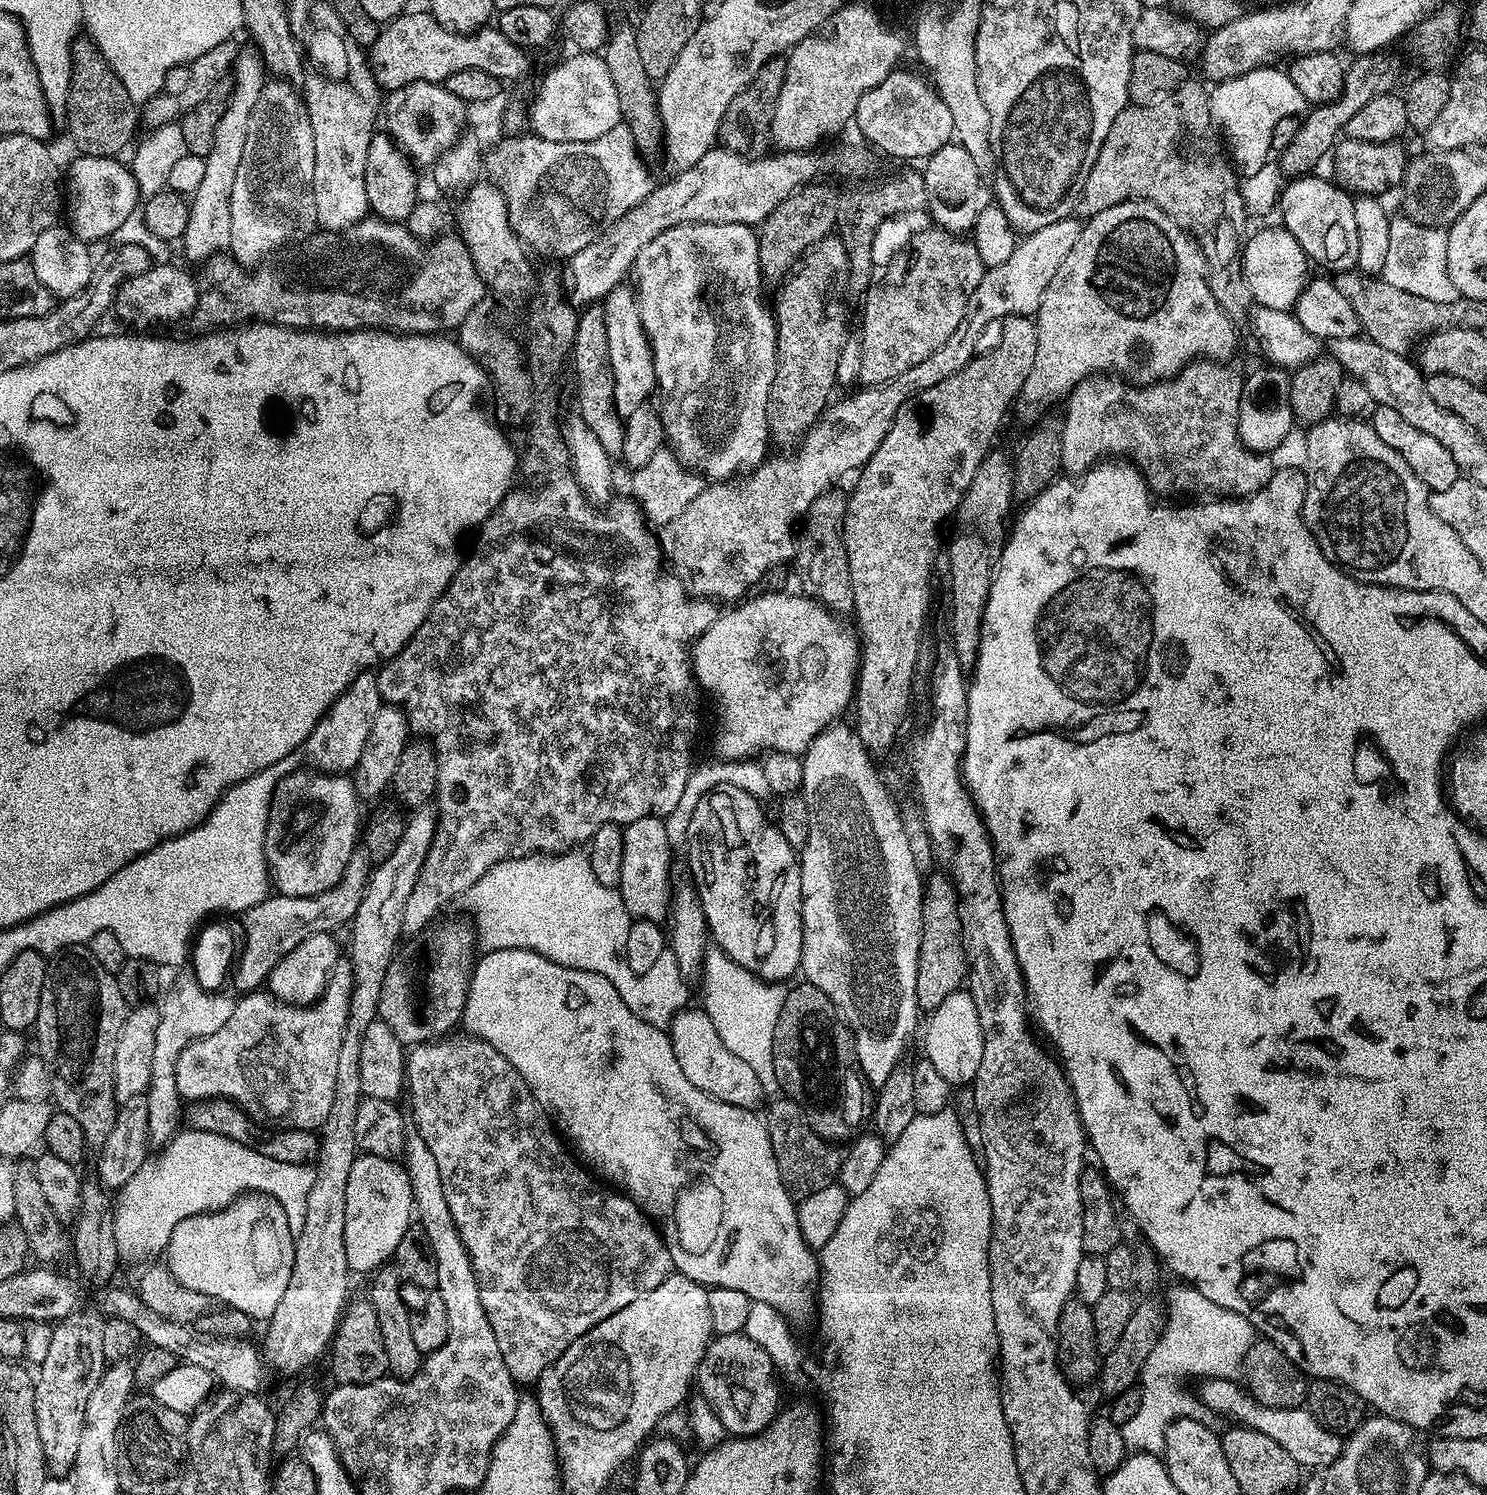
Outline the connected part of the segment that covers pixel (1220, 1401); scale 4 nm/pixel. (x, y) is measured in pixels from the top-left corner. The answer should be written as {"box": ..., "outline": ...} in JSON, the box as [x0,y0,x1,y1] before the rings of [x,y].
{"box":[1198,1377,1345,1470],"outline":[[[1209,1377],[1201,1384],[1203,1386],[1200,1392],[1198,1391],[1199,1399],[1211,1413],[1214,1411],[1228,1416],[1243,1427],[1253,1428],[1258,1430],[1258,1434],[1266,1434],[1269,1438],[1274,1438],[1274,1442],[1278,1442],[1278,1446],[1282,1446],[1282,1450],[1286,1450],[1301,1469],[1319,1470],[1330,1466],[1344,1451],[1345,1441],[1337,1433],[1323,1428],[1312,1417],[1307,1407],[1278,1410],[1270,1406],[1262,1406],[1235,1379]]]}

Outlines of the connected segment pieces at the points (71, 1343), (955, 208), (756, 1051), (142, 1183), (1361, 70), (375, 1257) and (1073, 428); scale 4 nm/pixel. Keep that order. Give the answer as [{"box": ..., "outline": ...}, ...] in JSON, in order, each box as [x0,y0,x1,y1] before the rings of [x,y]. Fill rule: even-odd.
[{"box":[34,1310,106,1478],"outline":[[[79,1310],[59,1321],[51,1330],[48,1349],[44,1352],[44,1361],[40,1364],[40,1373],[34,1376],[34,1414],[38,1422],[38,1438],[42,1442],[44,1463],[53,1477],[64,1478],[76,1467],[78,1458],[78,1442],[82,1439],[82,1426],[86,1418],[86,1402],[90,1402],[90,1394],[94,1394],[94,1386],[102,1378],[106,1361],[102,1354],[102,1330],[105,1317],[99,1311],[86,1312]]]},{"box":[922,143,982,234],"outline":[[[960,143],[942,146],[922,164],[924,193],[928,196],[927,211],[932,211],[931,223],[938,228],[957,234],[971,233],[982,207],[980,200],[980,176],[982,170],[970,158],[969,152]]]},{"box":[702,946,785,1086],"outline":[[[712,946],[705,951],[702,965],[704,976],[704,1001],[702,1007],[707,1012],[710,1022],[714,1022],[714,1030],[718,1030],[718,1038],[726,1042],[726,1050],[730,1050],[754,1074],[758,1074],[758,1082],[762,1086],[776,1084],[774,1074],[774,1026],[778,1026],[778,1014],[782,1010],[785,985],[780,982],[761,980],[755,972],[738,966],[722,949]]]},{"box":[112,1131,312,1265],"outline":[[[177,1131],[163,1145],[160,1157],[140,1168],[114,1196],[112,1225],[116,1255],[121,1261],[143,1265],[147,1256],[163,1253],[172,1232],[186,1218],[202,1212],[218,1212],[245,1194],[263,1194],[279,1204],[293,1234],[306,1222],[306,1198],[312,1185],[311,1167],[288,1164],[287,1159],[268,1156],[252,1149],[251,1143],[239,1144],[218,1134]]]},{"box":[1278,54,1396,178],"outline":[[[1360,54],[1355,57],[1353,64],[1347,65],[1344,73],[1344,85],[1340,91],[1340,96],[1332,100],[1329,104],[1322,104],[1313,107],[1300,120],[1298,134],[1279,153],[1278,165],[1283,175],[1288,178],[1295,178],[1313,171],[1316,160],[1320,160],[1324,155],[1333,151],[1334,145],[1338,140],[1338,133],[1370,102],[1374,97],[1381,96],[1383,92],[1392,92],[1396,84],[1396,64],[1388,54]],[[1309,115],[1309,116],[1308,116]],[[1308,116],[1308,117],[1307,117]],[[1337,132],[1337,136],[1336,136]]]},{"box":[343,1153,413,1274],"outline":[[[369,1153],[357,1155],[347,1176],[346,1186],[343,1241],[349,1271],[370,1274],[387,1263],[395,1255],[398,1242],[411,1225],[413,1212],[410,1177],[405,1169],[387,1157]]]},{"box":[1060,358,1274,498],"outline":[[[1197,358],[1193,360],[1191,364],[1187,364],[1181,372],[1176,373],[1172,379],[1159,380],[1156,384],[1145,384],[1143,386],[1129,386],[1116,374],[1093,374],[1087,376],[1086,379],[1072,391],[1072,395],[1067,397],[1066,400],[1068,409],[1065,410],[1064,416],[1062,415],[1062,423],[1060,425],[1060,433],[1062,434],[1061,469],[1068,474],[1083,474],[1089,472],[1101,458],[1127,458],[1143,472],[1145,480],[1148,481],[1148,487],[1156,494],[1170,491],[1175,484],[1192,483],[1197,484],[1200,488],[1209,488],[1209,490],[1212,491],[1209,493],[1216,498],[1239,498],[1241,496],[1254,495],[1262,486],[1266,486],[1266,482],[1270,482],[1274,471],[1274,463],[1272,464],[1273,457],[1271,455],[1249,450],[1238,434],[1240,399],[1244,393],[1245,373],[1243,371],[1239,372],[1234,365],[1235,363],[1232,362],[1217,362],[1215,360]]]}]

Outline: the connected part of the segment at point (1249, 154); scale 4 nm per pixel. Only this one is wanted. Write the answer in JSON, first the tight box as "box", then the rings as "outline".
{"box":[1210,66,1306,170],"outline":[[[1276,66],[1254,68],[1241,76],[1221,80],[1211,89],[1210,99],[1212,119],[1216,121],[1226,141],[1233,165],[1240,170],[1252,170],[1257,167],[1256,132],[1262,131],[1263,128],[1264,131],[1271,129],[1272,125],[1282,118],[1296,116],[1306,108],[1302,94],[1298,94],[1298,86],[1294,86],[1287,71],[1280,69],[1279,72]]]}

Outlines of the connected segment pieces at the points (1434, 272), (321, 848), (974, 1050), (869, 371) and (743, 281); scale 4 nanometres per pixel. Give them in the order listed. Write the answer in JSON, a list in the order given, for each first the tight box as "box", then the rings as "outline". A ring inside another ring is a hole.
[{"box":[1382,218,1461,299],"outline":[[[1392,218],[1388,221],[1390,247],[1386,249],[1382,279],[1390,286],[1398,286],[1398,290],[1406,290],[1406,294],[1418,294],[1418,298],[1461,299],[1461,294],[1454,286],[1454,282],[1450,282],[1450,274],[1446,266],[1447,231],[1419,224],[1407,218],[1399,219]]]},{"box":[264,770,362,896],"outline":[[[315,770],[303,771],[304,772],[292,772],[285,778],[284,793],[282,793],[281,796],[279,793],[279,795],[275,797],[274,803],[270,808],[268,825],[264,827],[264,863],[268,865],[271,887],[281,896],[319,896],[324,891],[330,890],[342,878],[348,860],[358,848],[358,829],[361,827],[362,819],[360,820],[360,812],[356,809],[358,797],[351,779],[344,774],[325,774]]]},{"box":[923,990,984,1086],"outline":[[[967,990],[950,994],[950,998],[946,998],[946,1002],[942,1002],[942,1006],[934,1009],[927,1019],[928,1029],[924,1032],[923,1055],[938,1070],[938,1074],[946,1078],[950,1086],[971,1085],[978,1074],[978,1066],[982,1066],[982,1046],[984,1045],[975,995]]]},{"box":[858,249,986,386],"outline":[[[974,249],[974,256],[904,256],[900,251],[893,255],[893,260],[884,268],[884,273],[877,275],[868,286],[868,291],[863,295],[864,300],[864,325],[860,328],[860,360],[858,359],[858,380],[864,386],[883,385],[888,381],[898,378],[906,370],[913,369],[918,363],[924,362],[926,358],[939,350],[950,338],[960,324],[964,321],[964,314],[967,310],[968,297],[975,290],[976,284],[982,281],[986,267],[982,258],[978,256],[978,250]]]},{"box":[634,222,776,482],"outline":[[[672,222],[669,223],[662,230],[660,234],[650,242],[646,242],[646,246],[642,246],[642,250],[636,258],[636,263],[634,265],[634,276],[636,272],[636,286],[634,285],[634,293],[636,303],[639,305],[641,326],[644,328],[645,334],[648,336],[648,340],[652,345],[653,352],[653,366],[656,371],[656,376],[664,376],[664,384],[672,384],[672,380],[676,381],[676,368],[680,368],[680,372],[684,372],[684,376],[692,376],[692,372],[696,372],[696,368],[700,368],[700,364],[704,364],[704,360],[708,360],[708,352],[712,352],[712,344],[716,344],[716,324],[712,324],[712,308],[708,308],[708,304],[704,304],[704,295],[708,290],[708,286],[715,286],[715,288],[732,288],[732,292],[736,292],[736,297],[740,296],[740,304],[744,304],[744,316],[748,316],[748,324],[752,324],[752,332],[756,332],[756,360],[760,360],[760,384],[756,384],[756,388],[752,388],[752,404],[756,404],[756,416],[740,416],[740,424],[736,424],[736,432],[732,432],[732,444],[724,444],[724,448],[716,448],[716,456],[708,456],[708,469],[703,472],[703,475],[707,477],[709,481],[712,482],[724,482],[727,481],[730,476],[734,475],[736,471],[747,473],[749,470],[755,469],[757,466],[761,465],[766,460],[766,454],[764,451],[767,450],[768,444],[770,445],[770,435],[767,424],[767,398],[768,392],[771,390],[772,379],[775,376],[775,366],[776,366],[776,318],[771,307],[768,308],[764,305],[764,300],[760,297],[760,284],[762,285],[762,277],[760,275],[760,238],[759,235],[749,225],[746,224],[685,224],[683,222]],[[704,260],[708,260],[708,268],[712,268],[712,276],[708,276],[708,284],[704,281]]]}]

